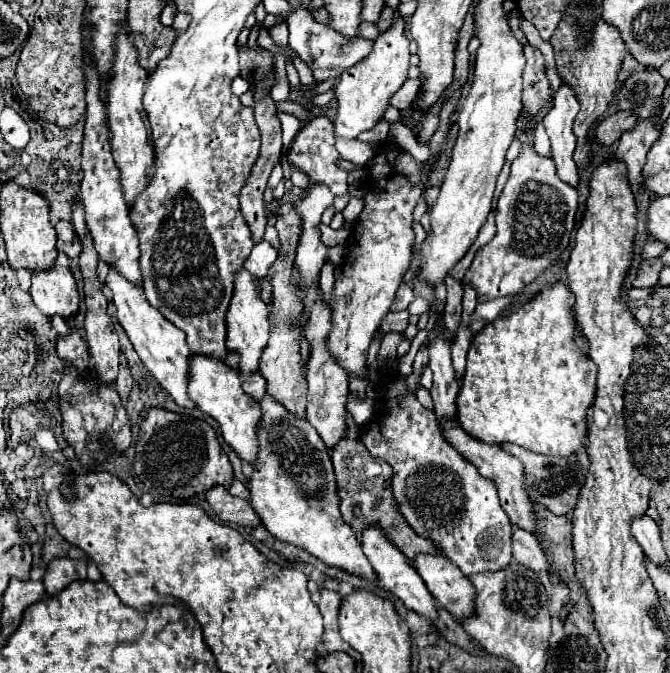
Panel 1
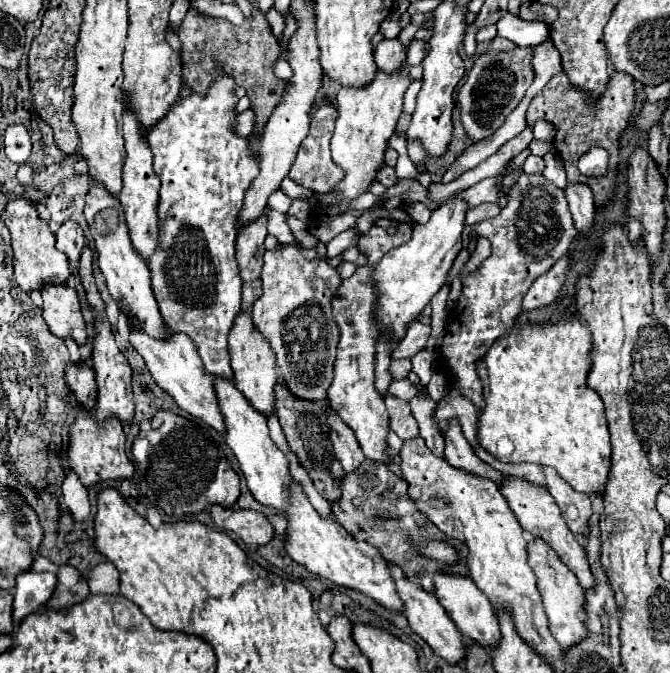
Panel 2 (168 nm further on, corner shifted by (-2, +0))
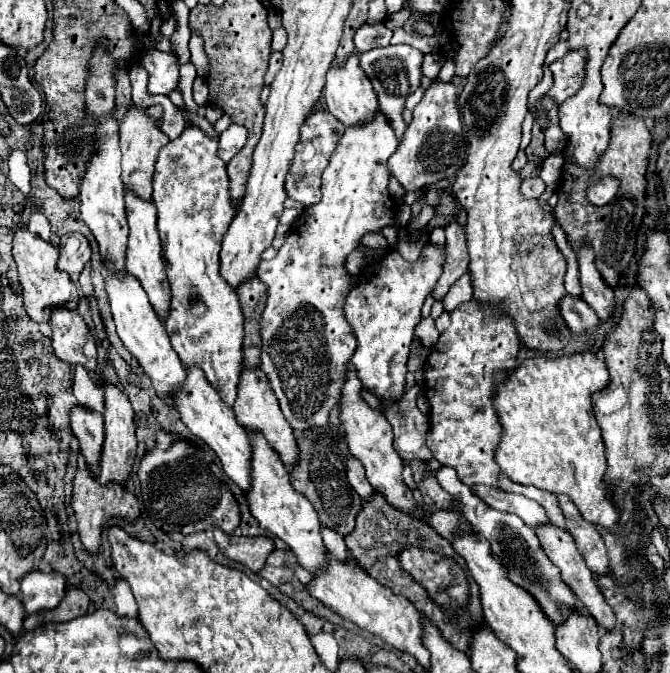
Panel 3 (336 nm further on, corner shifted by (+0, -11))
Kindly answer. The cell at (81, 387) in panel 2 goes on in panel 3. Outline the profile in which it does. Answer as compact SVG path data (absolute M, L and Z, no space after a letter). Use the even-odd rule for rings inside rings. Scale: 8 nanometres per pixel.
M72 407L70 411L72 433L78 437L86 465L96 473L100 461L100 451L104 443L104 419L96 411L86 411L84 407Z

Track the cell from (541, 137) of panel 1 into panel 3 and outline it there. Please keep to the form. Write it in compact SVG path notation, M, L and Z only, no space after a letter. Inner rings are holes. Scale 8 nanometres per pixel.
M564 295L560 303L560 311L562 311L562 319L566 321L572 333L584 333L598 325L596 311L582 297Z

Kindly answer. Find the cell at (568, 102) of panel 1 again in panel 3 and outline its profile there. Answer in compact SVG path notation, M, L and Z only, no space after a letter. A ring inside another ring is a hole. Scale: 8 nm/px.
M582 243L578 247L578 263L580 263L582 297L598 313L600 319L610 317L614 311L614 293L604 283L600 271L594 265L594 249L590 247L590 243Z

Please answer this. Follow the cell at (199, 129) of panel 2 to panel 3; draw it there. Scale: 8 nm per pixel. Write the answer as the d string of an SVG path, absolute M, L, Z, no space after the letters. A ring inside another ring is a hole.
M188 125L178 139L172 139L158 153L154 171L152 201L158 209L158 231L164 243L166 275L172 287L172 301L164 327L170 335L170 343L184 365L198 365L210 385L220 393L222 401L232 407L236 399L236 387L242 371L242 339L244 317L238 305L238 295L222 275L218 275L218 251L230 219L234 219L236 203L230 197L230 179L226 163L218 157L218 139L208 137L198 125Z

